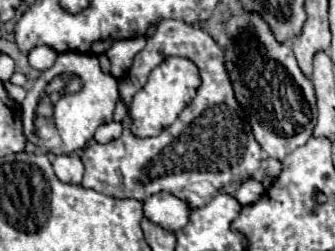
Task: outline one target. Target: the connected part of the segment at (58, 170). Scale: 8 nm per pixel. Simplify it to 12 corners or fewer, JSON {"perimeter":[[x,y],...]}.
{"perimeter":[[57,156],[55,176],[67,184],[81,184],[79,156]]}

